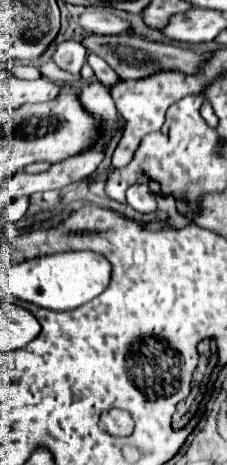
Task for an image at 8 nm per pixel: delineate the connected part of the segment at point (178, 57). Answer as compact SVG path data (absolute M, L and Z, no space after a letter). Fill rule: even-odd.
M87 32L87 36L81 40L81 44L101 56L115 72L119 78L123 80L137 80L137 78L145 78L145 76L151 76L155 72L161 72L161 70L179 70L179 72L189 72L193 74L197 68L203 66L203 62L209 58L207 54L201 56L201 54L195 54L191 50L183 50L179 46L173 46L173 44L163 44L163 42L151 42L151 40L145 40L137 34L117 34L117 36L109 36L109 34L91 34Z

